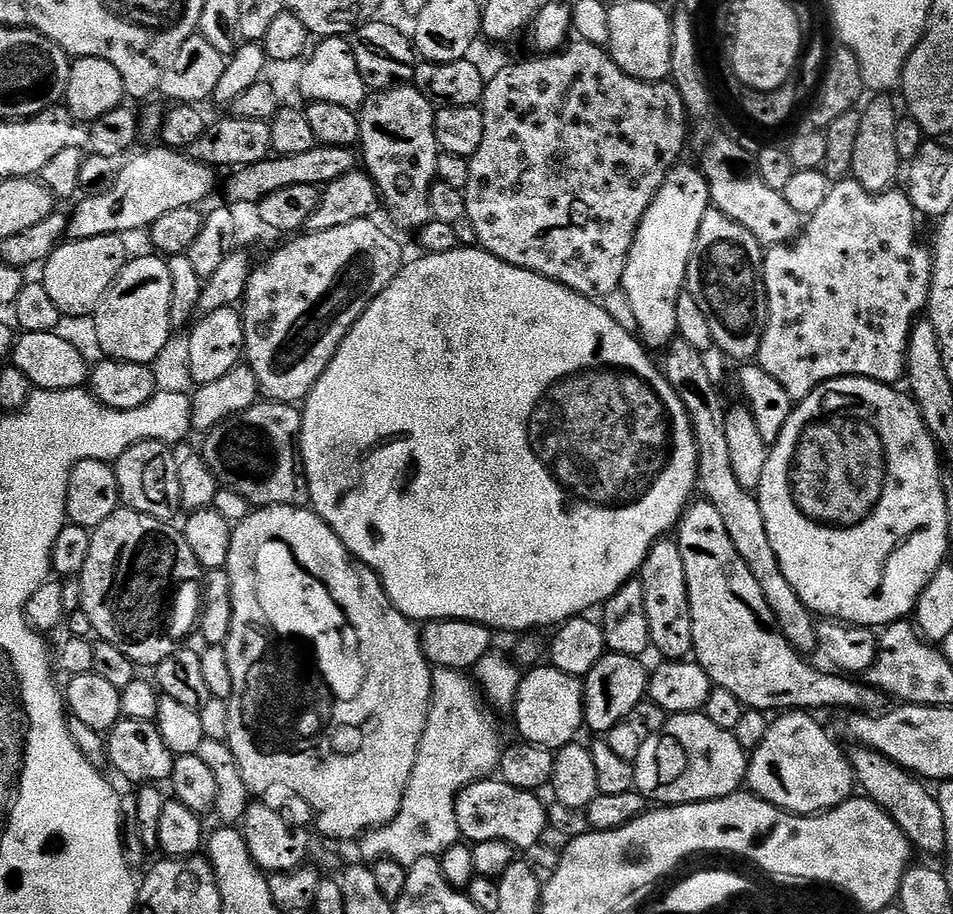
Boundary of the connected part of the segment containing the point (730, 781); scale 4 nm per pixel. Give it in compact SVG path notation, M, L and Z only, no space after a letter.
M703 712L672 714L665 720L668 721L653 736L645 738L640 753L634 756L635 791L645 801L660 806L697 804L729 796L745 787L750 756L736 740L735 732L714 726Z

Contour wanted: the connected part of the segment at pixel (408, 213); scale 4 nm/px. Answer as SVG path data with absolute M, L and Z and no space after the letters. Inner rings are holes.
M401 86L387 88L384 92L372 92L358 109L360 117L359 147L362 149L363 167L376 183L376 191L380 194L383 211L388 211L392 215L393 222L400 228L419 230L425 224L433 221L430 210L430 189L433 184L437 183L436 114L437 109L432 101L425 98L415 86Z

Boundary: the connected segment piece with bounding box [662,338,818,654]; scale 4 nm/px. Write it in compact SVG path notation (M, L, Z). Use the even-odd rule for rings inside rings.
M677 338L668 345L663 356L664 376L678 398L682 398L682 406L686 406L686 414L694 430L698 450L698 488L703 499L711 502L714 510L718 510L726 531L730 533L730 542L734 542L734 550L738 550L742 562L746 562L746 570L754 574L754 582L758 582L762 590L762 598L766 598L766 606L770 606L774 614L778 631L792 643L797 652L815 653L817 617L806 606L806 602L794 594L794 586L790 586L786 574L782 574L778 554L774 554L774 546L770 546L770 534L766 534L766 522L762 518L759 499L744 488L734 475L734 465L730 463L730 449L726 443L726 403L712 381L712 372L704 361L707 360L705 353L694 350L690 342Z

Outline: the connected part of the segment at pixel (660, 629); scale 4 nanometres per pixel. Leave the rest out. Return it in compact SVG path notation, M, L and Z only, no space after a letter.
M661 538L648 551L638 578L646 590L646 618L650 622L652 648L669 660L683 660L693 655L694 626L690 618L690 602L686 586L686 570L675 539Z

